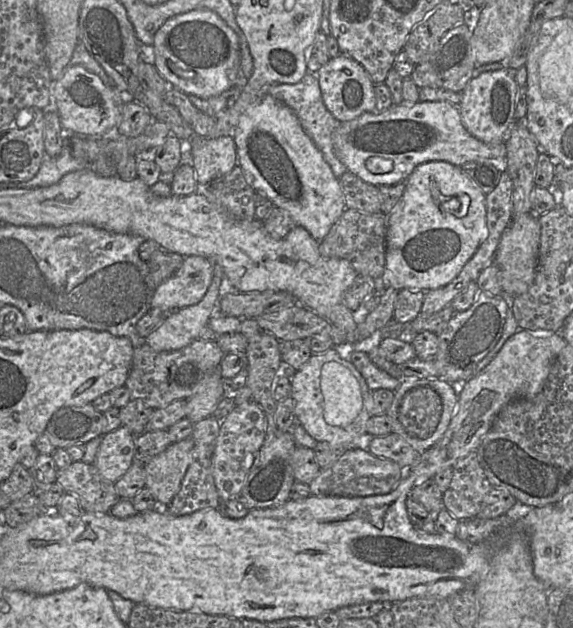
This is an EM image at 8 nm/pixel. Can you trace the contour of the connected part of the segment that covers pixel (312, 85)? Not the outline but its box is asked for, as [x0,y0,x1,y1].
[266,72,348,178]

